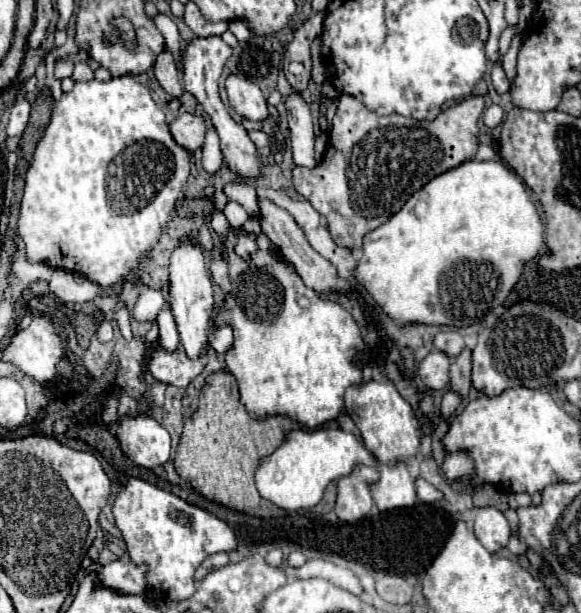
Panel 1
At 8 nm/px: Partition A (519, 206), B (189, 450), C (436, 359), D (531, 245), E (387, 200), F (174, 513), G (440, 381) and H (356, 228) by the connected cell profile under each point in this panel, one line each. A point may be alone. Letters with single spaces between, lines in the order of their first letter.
A D
B
C G
E H
F

